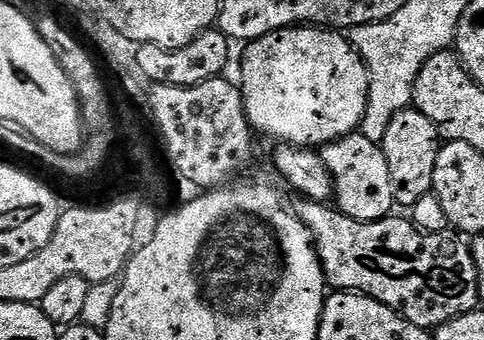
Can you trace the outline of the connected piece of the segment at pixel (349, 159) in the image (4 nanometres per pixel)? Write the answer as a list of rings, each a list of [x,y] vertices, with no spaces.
[[[359,132],[348,134],[323,147],[322,157],[332,173],[335,205],[346,216],[363,222],[377,222],[393,213],[390,164],[386,164],[386,156],[377,143],[366,140],[366,136]]]

